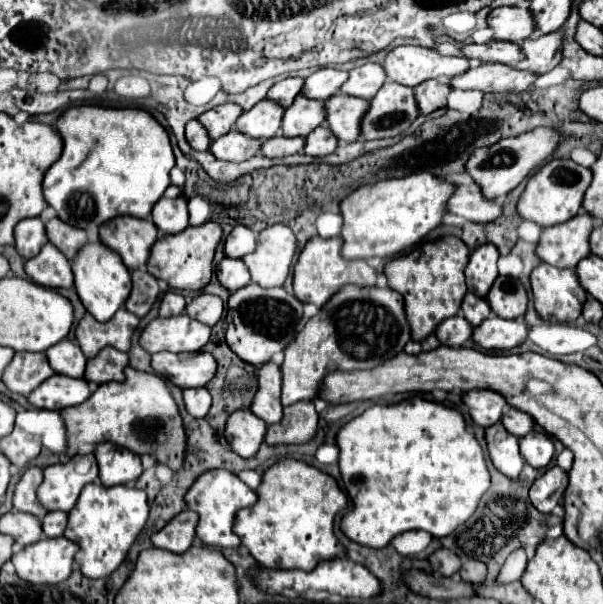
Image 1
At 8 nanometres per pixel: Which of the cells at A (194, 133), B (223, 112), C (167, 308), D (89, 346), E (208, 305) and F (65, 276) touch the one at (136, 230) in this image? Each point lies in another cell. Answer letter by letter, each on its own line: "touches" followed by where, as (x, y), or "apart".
A: apart
B: apart
C: apart
D: apart
E: apart
F: apart

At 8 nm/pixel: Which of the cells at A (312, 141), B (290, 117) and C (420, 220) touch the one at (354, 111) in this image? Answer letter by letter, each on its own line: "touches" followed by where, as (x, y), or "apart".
A: touches (332, 132)
B: touches (325, 112)
C: apart

